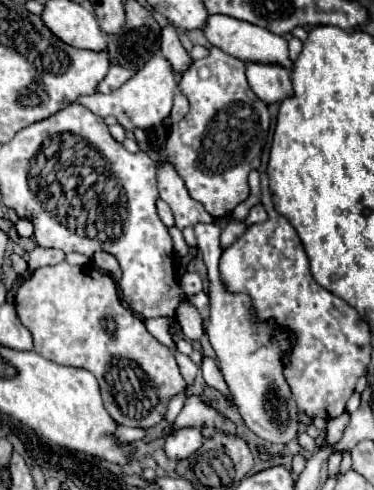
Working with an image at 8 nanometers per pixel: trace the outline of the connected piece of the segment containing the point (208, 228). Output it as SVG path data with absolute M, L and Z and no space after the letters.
M197 223L197 247L203 251L205 265L209 269L209 301L211 301L211 317L205 331L215 349L219 367L225 375L225 381L233 393L233 401L245 421L245 425L261 439L269 443L289 443L297 437L299 419L295 399L291 397L291 389L283 379L283 353L291 347L291 337L285 331L275 331L271 323L255 323L251 313L251 299L245 293L229 293L223 287L219 277L219 233L221 227L215 223Z

